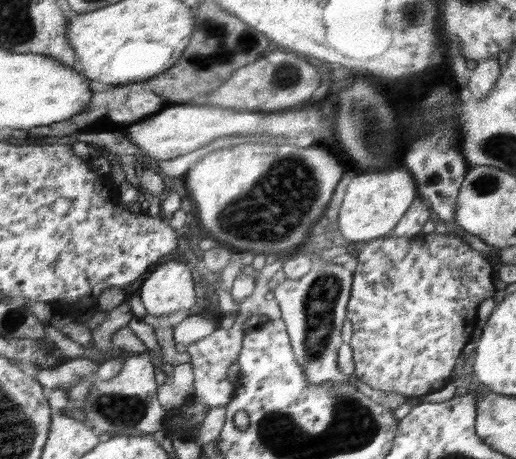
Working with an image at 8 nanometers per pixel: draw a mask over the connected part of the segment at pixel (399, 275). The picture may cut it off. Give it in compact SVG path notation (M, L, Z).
M436 231L432 233L418 233L416 236L395 236L386 235L380 239L366 241L357 255L358 265L356 266L356 288L351 288L352 304L347 305L347 319L351 322L353 333L350 339L350 346L353 350L353 360L355 375L370 388L383 390L386 393L402 394L406 398L418 398L422 394L430 394L440 390L450 372L454 370L456 360L462 352L462 348L468 344L474 322L476 322L476 304L482 304L482 300L492 297L494 294L494 284L492 284L492 264L488 262L486 254L482 256L480 251L472 250L468 244L464 244L461 238L456 238L453 234L440 235Z

